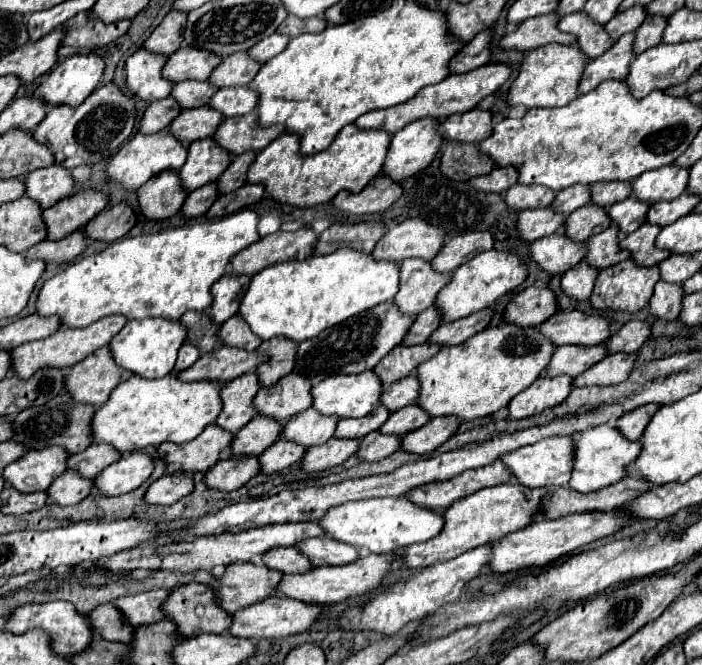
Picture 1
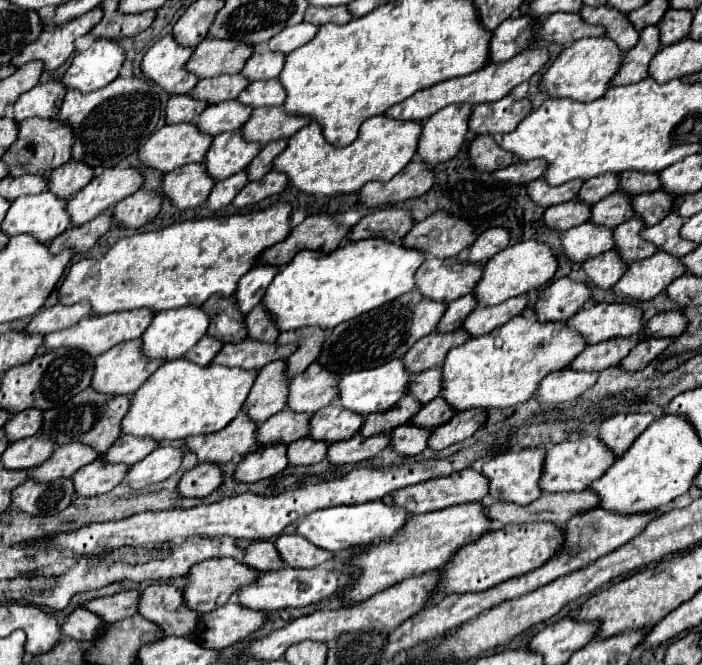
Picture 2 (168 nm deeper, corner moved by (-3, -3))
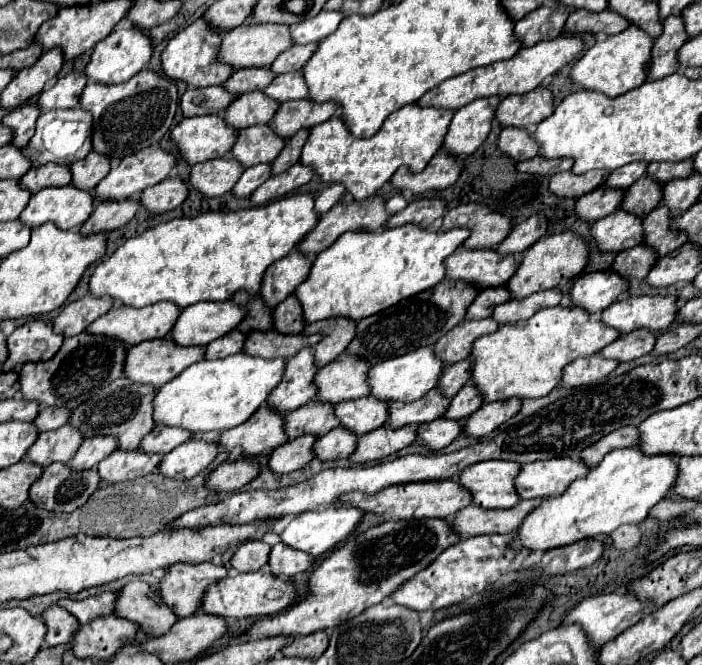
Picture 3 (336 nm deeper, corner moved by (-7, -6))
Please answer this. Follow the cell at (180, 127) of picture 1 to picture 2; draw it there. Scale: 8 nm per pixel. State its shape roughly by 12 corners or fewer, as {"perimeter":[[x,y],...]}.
{"perimeter":[[236,100],[208,106],[198,128],[206,134],[240,130],[252,106]]}

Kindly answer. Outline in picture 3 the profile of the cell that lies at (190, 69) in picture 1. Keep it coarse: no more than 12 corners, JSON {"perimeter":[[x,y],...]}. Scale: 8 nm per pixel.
{"perimeter":[[240,25],[222,35],[218,61],[270,67],[292,45],[284,25]]}

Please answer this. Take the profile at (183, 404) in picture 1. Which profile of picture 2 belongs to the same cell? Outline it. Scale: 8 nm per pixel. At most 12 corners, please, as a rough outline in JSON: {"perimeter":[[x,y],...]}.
{"perimeter":[[166,362],[122,432],[158,442],[226,428],[258,370]]}

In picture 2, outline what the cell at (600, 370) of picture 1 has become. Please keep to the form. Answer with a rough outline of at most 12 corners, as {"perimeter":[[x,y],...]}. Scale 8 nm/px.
{"perimeter":[[674,338],[638,342],[620,362],[622,370],[640,370],[662,354]]}

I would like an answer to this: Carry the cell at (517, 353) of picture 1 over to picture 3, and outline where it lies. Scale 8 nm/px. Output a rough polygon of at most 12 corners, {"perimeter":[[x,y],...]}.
{"perimeter":[[578,307],[540,309],[474,341],[486,403],[540,399],[564,365],[620,333]]}

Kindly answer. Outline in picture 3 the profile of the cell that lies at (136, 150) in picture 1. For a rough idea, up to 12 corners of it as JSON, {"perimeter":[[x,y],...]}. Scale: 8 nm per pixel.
{"perimeter":[[220,115],[182,119],[170,141],[188,165],[226,157]]}

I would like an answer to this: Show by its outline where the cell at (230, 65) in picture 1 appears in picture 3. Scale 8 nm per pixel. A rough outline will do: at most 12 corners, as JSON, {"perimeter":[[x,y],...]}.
{"perimeter":[[292,45],[270,65],[274,75],[300,71],[316,45]]}

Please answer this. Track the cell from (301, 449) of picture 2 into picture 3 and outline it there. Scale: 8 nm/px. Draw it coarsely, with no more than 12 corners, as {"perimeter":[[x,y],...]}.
{"perimeter":[[336,427],[314,443],[318,461],[346,459],[356,435]]}

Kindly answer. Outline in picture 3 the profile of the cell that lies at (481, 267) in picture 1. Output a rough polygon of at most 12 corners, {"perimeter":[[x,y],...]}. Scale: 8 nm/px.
{"perimeter":[[574,233],[538,239],[504,285],[510,299],[554,289],[588,263]]}

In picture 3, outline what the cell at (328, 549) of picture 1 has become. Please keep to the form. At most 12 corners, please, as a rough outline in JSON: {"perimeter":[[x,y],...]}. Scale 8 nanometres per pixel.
{"perimeter":[[276,543],[268,561],[276,577],[316,565],[316,557]]}

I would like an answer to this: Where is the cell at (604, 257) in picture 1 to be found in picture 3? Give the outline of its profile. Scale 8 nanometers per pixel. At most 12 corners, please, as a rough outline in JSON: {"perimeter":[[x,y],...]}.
{"perimeter":[[658,205],[642,219],[642,243],[658,257],[686,243],[684,233],[670,231],[670,217]]}

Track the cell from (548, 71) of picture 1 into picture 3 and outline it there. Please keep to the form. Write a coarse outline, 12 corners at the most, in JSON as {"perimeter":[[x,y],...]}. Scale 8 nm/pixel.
{"perimeter":[[632,25],[598,39],[570,79],[618,97],[646,81],[652,41]]}

